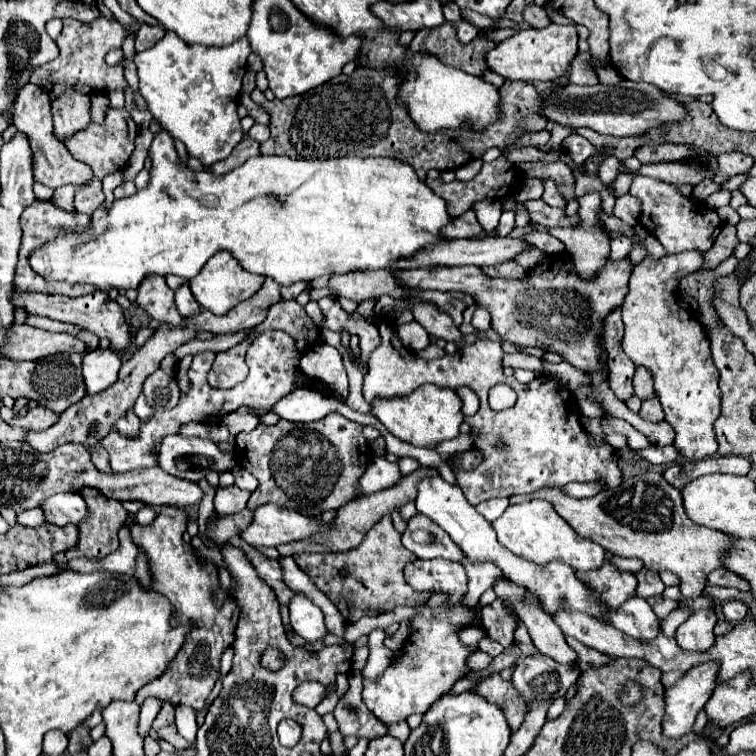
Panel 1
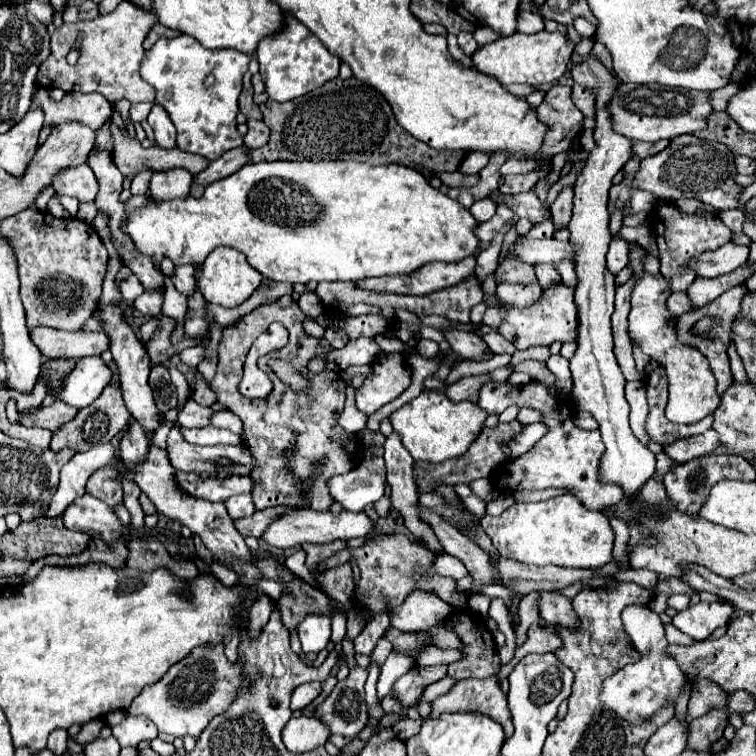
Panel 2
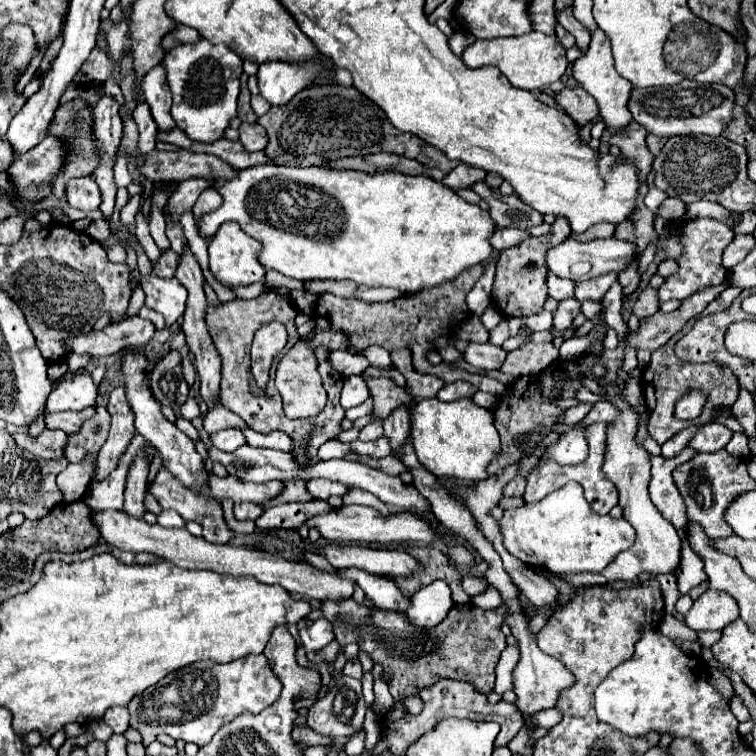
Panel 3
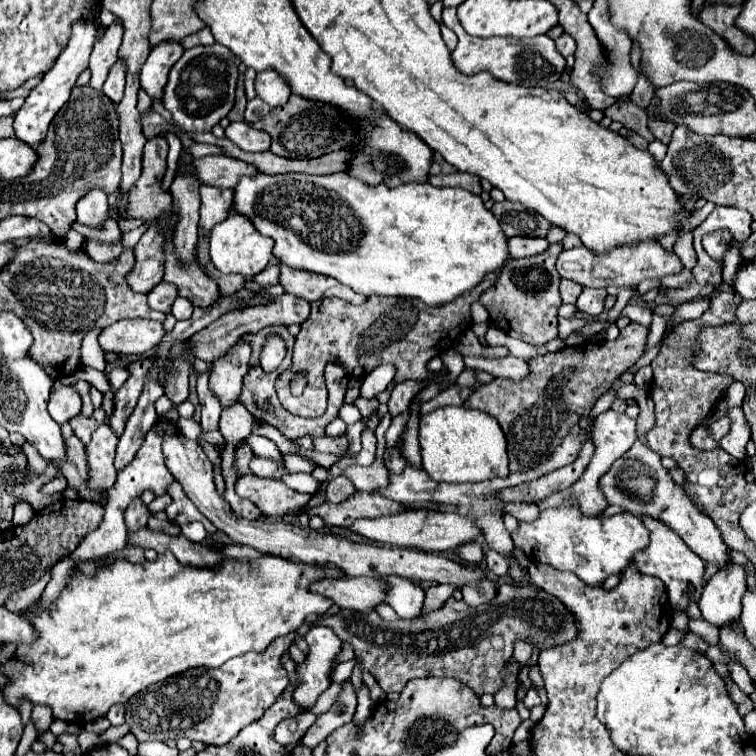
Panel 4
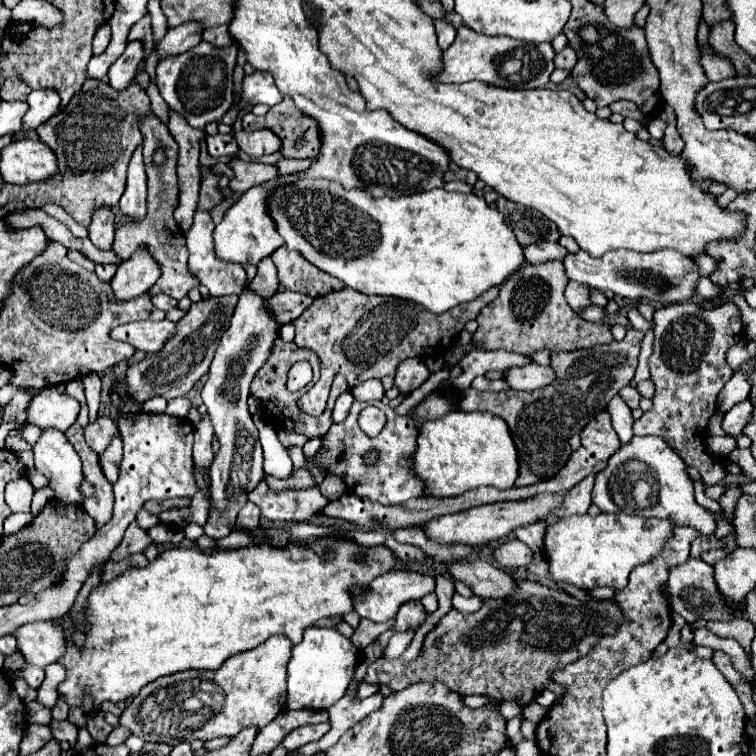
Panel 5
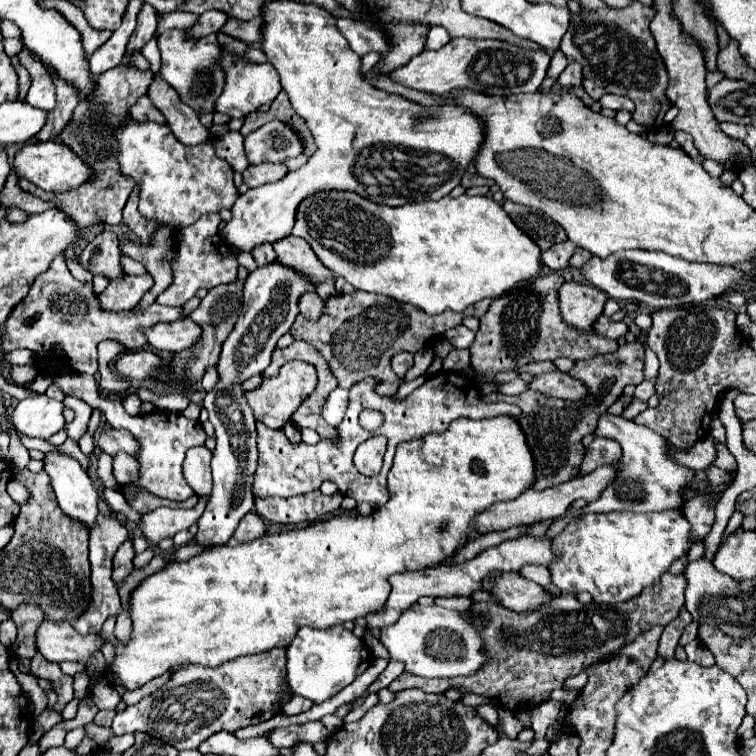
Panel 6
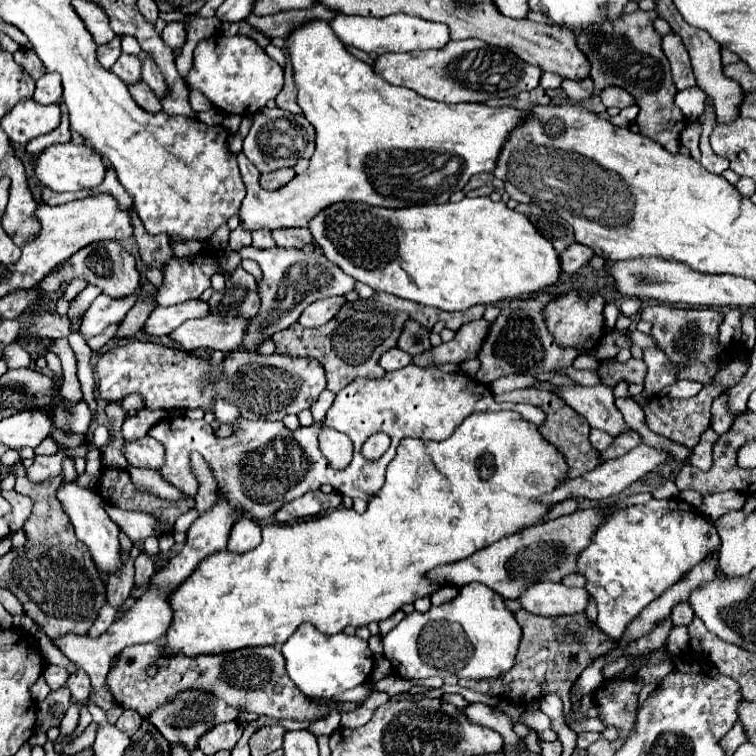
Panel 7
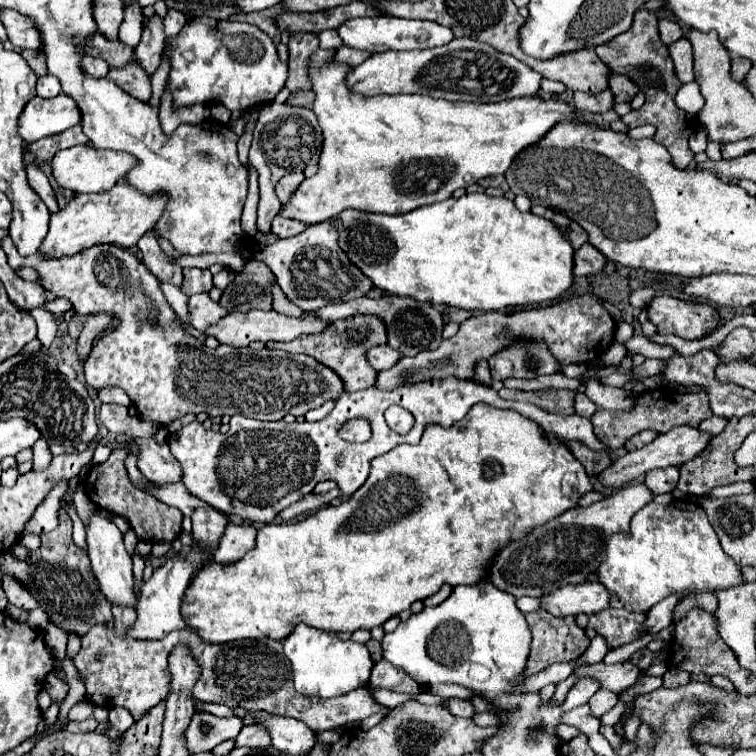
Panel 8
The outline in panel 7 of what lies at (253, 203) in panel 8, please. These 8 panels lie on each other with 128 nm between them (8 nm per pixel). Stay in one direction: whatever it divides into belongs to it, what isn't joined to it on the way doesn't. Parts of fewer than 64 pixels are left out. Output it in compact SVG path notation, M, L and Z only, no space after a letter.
M242 222L238 224L236 230L230 232L230 242L228 242L228 248L230 250L236 250L236 248L242 248L242 246L248 246L250 244L250 232L242 226Z

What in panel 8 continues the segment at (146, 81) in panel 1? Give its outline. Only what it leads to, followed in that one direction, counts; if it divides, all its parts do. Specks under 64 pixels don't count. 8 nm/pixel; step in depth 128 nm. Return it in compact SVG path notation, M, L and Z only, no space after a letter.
M168 10L164 16L164 26L166 26L166 36L174 36L182 26L186 24L186 14L178 10Z

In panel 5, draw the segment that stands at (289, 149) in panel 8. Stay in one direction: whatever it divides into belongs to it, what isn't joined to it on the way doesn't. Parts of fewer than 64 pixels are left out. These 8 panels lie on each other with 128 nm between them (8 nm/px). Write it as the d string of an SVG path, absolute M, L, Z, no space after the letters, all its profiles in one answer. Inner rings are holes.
M254 130L254 132L234 132L234 138L242 152L252 158L268 156L280 150L280 138L272 130ZM266 256L262 262L258 262L258 274L254 280L248 282L248 286L260 290L260 294L266 294L266 296L278 292L278 288L280 288L278 272L276 272L276 266L270 256Z

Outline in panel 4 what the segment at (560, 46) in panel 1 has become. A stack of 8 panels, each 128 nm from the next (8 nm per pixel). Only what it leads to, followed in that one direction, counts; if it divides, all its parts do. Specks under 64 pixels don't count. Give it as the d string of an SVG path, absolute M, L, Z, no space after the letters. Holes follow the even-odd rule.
M444 8L442 12L444 24L454 30L458 36L458 46L452 54L454 66L464 72L466 76L478 74L478 72L490 72L496 76L496 80L508 82L508 84L518 84L518 86L550 86L564 70L566 60L556 52L554 40L544 36L536 38L502 38L502 36L492 36L492 38L476 38L464 32L460 26L456 8ZM520 66L520 74L518 74ZM526 72L526 74L522 74Z

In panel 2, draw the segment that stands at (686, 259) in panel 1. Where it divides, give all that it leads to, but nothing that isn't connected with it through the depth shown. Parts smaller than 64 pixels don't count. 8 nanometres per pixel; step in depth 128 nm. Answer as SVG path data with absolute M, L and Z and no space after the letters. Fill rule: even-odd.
M728 242L720 246L716 252L704 252L704 256L698 256L692 268L696 268L698 276L708 276L708 278L722 276L732 272L740 264L744 264L748 258L748 252L750 252L748 246ZM644 272L642 280L636 282L632 292L632 310L628 316L628 332L630 338L634 338L642 352L656 360L658 364L664 364L668 374L668 406L666 406L666 418L674 424L696 424L706 414L714 412L720 404L720 396L716 394L716 380L708 366L708 360L696 352L694 348L680 346L676 342L674 326L670 324L672 314L666 310L666 298L670 296L668 284L664 284L664 278L660 274L652 276Z

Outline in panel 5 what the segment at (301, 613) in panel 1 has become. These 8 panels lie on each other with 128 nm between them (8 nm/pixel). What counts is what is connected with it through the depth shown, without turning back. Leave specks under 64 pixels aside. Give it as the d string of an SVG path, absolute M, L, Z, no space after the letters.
M310 626L304 630L300 644L292 648L292 660L288 664L288 708L290 710L326 710L346 694L348 684L354 678L354 670L360 664L358 648L350 638L336 628Z

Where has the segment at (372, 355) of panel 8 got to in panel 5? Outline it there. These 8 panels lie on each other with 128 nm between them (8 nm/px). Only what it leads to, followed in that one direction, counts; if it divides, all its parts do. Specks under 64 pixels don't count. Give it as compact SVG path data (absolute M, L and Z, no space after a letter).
M408 358L396 368L396 384L400 392L416 390L430 376L426 364L420 358Z

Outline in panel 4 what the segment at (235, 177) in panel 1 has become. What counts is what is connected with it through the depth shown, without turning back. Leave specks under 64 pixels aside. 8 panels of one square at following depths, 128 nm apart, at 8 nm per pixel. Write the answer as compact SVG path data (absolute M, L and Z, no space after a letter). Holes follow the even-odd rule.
M164 40L162 44L156 44L142 66L140 72L140 86L154 98L162 98L160 92L166 84L170 66L184 54L184 46L176 40ZM344 172L328 174L328 176L310 176L310 174L280 174L280 176L268 176L258 174L256 178L244 176L240 184L234 190L234 206L236 212L250 216L250 220L256 224L256 230L264 236L274 238L274 256L280 258L290 268L304 268L310 272L320 272L324 276L332 276L338 282L350 286L354 292L364 296L402 296L402 298L420 298L426 306L444 306L464 292L470 292L476 288L486 274L500 270L506 260L510 258L508 252L508 240L496 220L496 216L484 208L484 202L480 196L470 194L462 188L436 188L432 184L402 184L400 188L388 188L384 184L380 186L368 186L360 180L354 180L352 176L346 176Z

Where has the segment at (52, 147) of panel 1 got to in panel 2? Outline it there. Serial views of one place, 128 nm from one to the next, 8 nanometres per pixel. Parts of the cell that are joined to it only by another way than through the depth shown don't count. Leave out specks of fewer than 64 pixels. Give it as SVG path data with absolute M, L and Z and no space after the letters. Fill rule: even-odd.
M38 88L34 92L32 106L42 106L46 122L48 124L62 124L71 121L83 123L96 131L106 118L112 114L110 102L100 96L98 92L68 92L60 102L54 102L48 98L46 88ZM82 164L82 166L76 166L76 168L68 168L66 172L60 172L54 178L52 188L58 194L76 198L78 202L94 202L96 192L98 192L96 178L92 176L92 170L88 168L88 164Z

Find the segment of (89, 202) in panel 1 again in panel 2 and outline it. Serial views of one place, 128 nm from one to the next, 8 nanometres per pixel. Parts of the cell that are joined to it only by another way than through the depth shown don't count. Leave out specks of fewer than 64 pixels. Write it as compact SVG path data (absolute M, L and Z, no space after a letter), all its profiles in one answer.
M80 204L76 218L86 222L86 224L92 224L94 218L96 218L96 206L94 204Z

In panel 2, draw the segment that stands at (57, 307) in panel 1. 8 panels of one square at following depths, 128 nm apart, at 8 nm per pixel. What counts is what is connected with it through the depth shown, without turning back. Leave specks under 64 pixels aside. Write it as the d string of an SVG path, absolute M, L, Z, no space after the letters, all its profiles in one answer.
M108 306L102 314L96 312L94 316L104 320L104 324L106 324L104 332L108 332L108 336L110 336L110 352L112 352L112 358L114 358L114 362L118 366L120 390L122 390L124 404L126 404L128 412L142 426L144 432L154 434L160 428L160 410L156 408L156 402L154 402L154 396L152 396L152 388L148 384L148 374L150 374L152 364L150 364L150 356L148 356L144 344L136 338L136 334L130 328L130 324L122 318L122 308L120 306Z

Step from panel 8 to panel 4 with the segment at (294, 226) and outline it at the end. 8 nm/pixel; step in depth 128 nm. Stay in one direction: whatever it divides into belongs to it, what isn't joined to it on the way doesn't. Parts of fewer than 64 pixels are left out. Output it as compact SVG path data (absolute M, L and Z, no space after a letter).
M276 260L276 266L280 268L280 284L286 292L306 298L308 302L316 302L328 296L338 296L350 304L362 304L366 296L360 296L352 292L352 288L340 284L338 280L332 280L330 276L306 272L306 270L294 270Z

